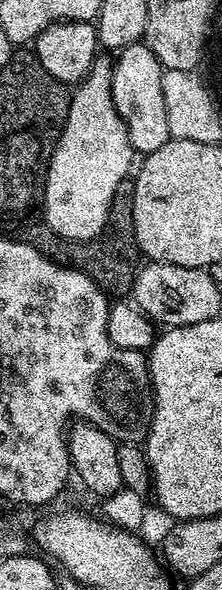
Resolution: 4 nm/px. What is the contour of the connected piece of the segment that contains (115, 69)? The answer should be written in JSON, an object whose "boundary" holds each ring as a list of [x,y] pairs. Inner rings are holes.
{"boundary":[[[141,41],[126,45],[115,56],[112,64],[112,96],[114,105],[126,125],[128,140],[133,152],[141,156],[162,149],[170,137],[170,125],[166,125],[166,101],[162,101],[162,77],[165,70],[158,57],[150,53],[147,43]]]}

